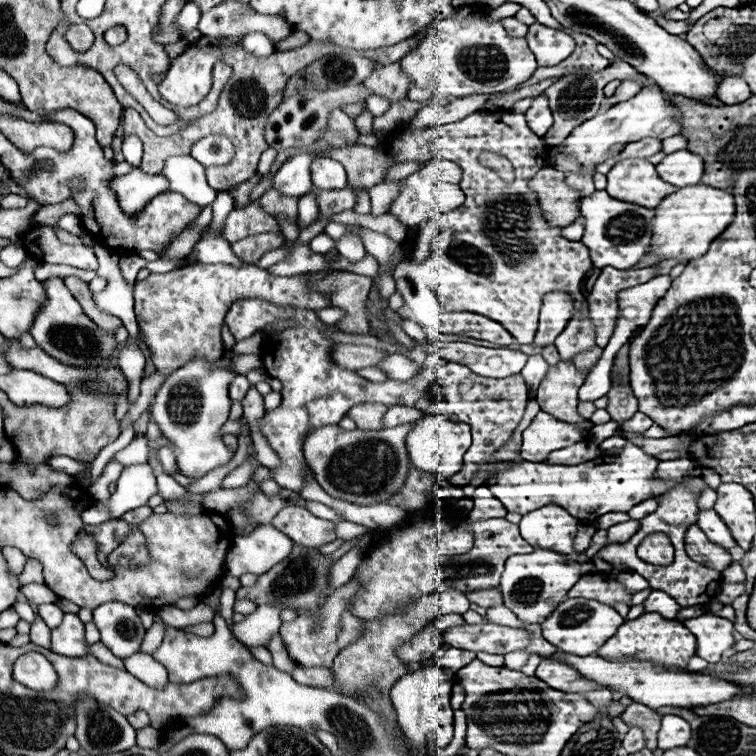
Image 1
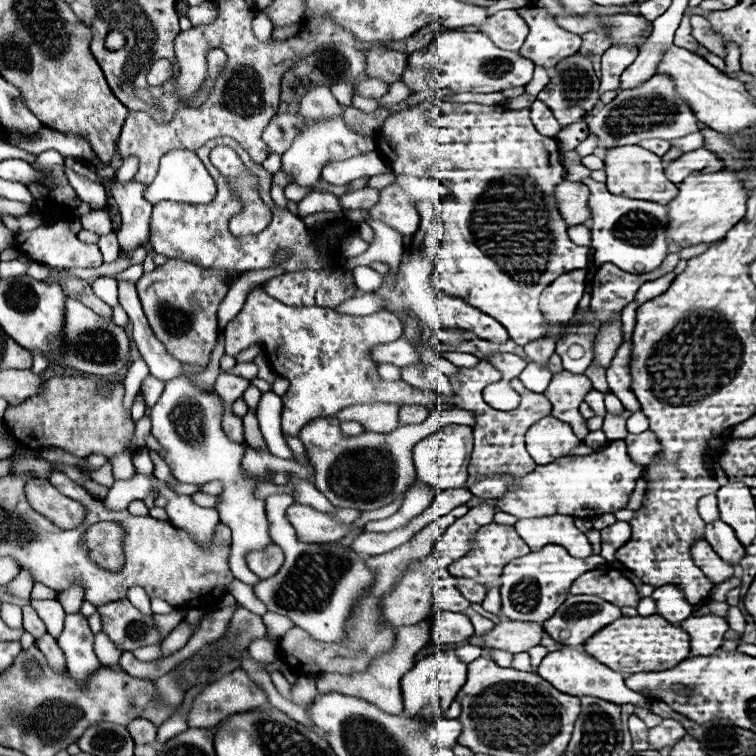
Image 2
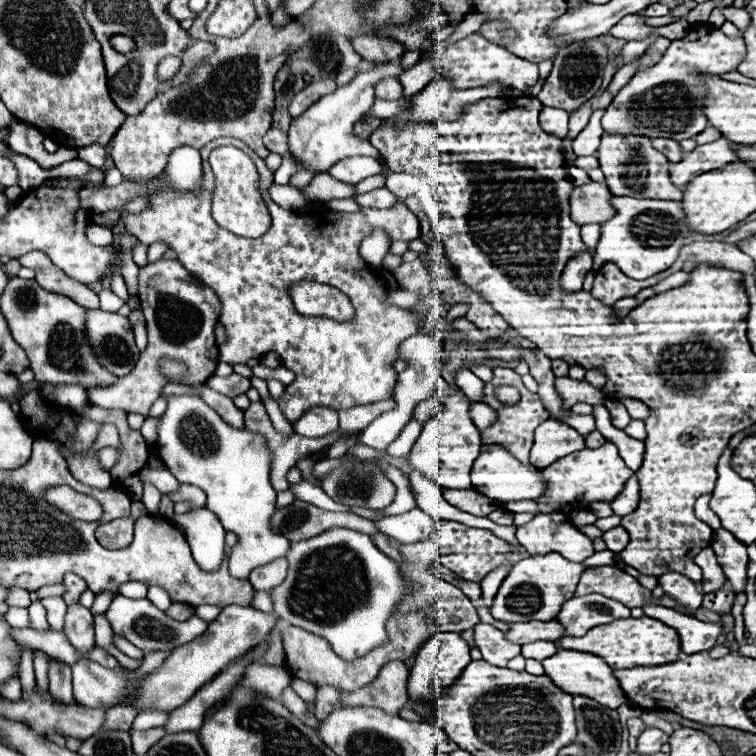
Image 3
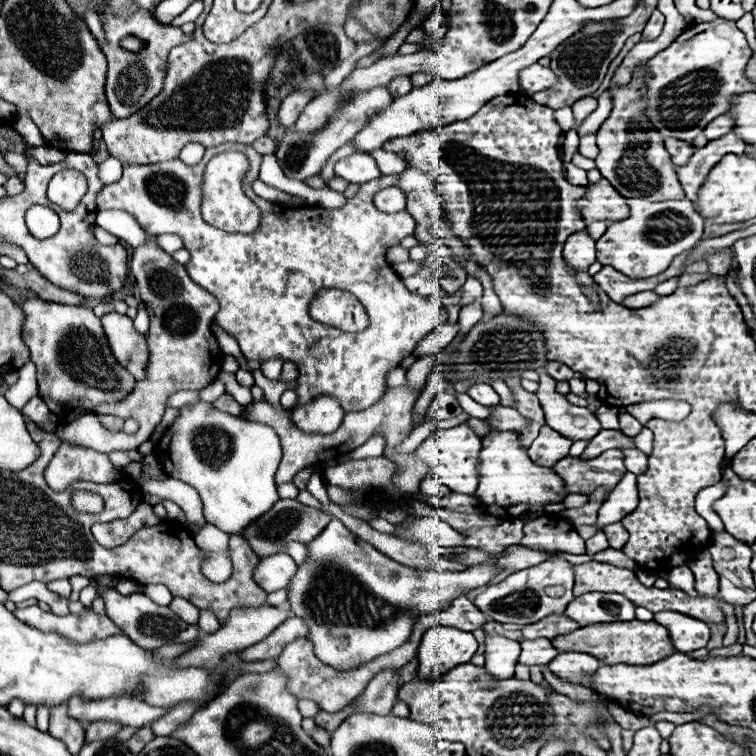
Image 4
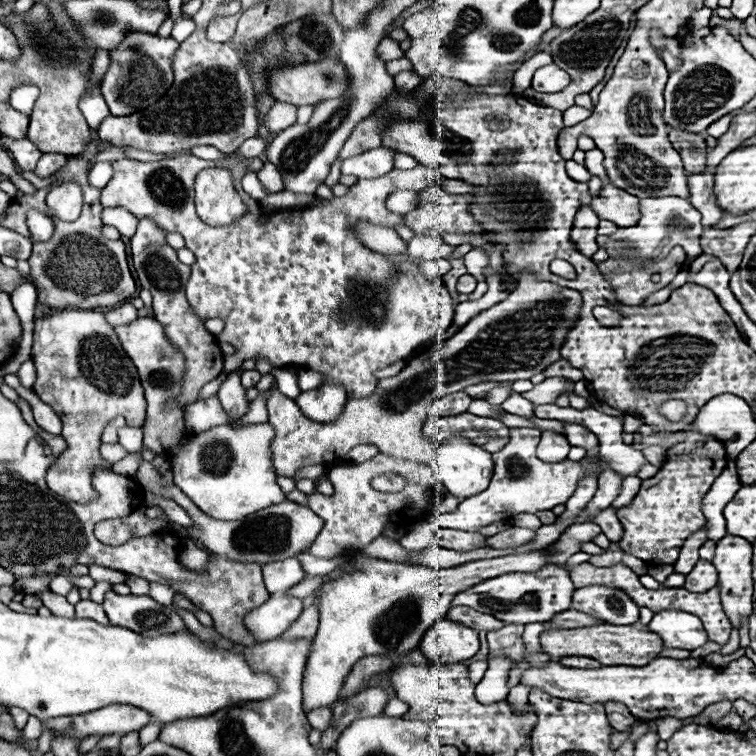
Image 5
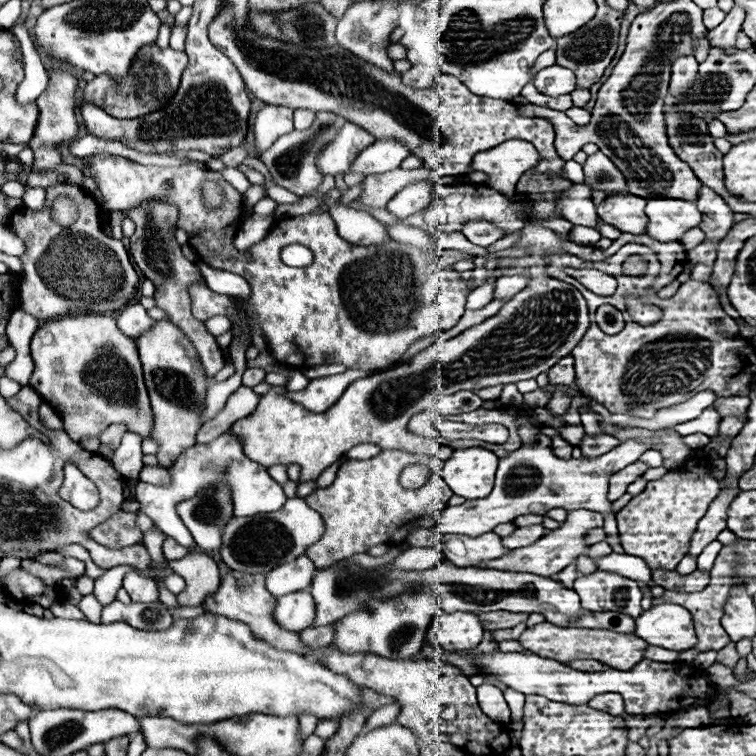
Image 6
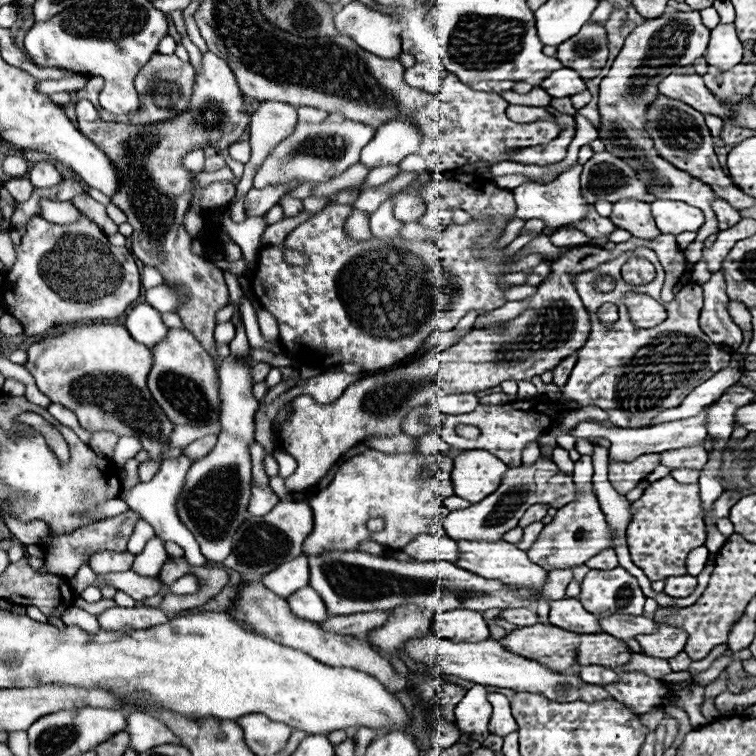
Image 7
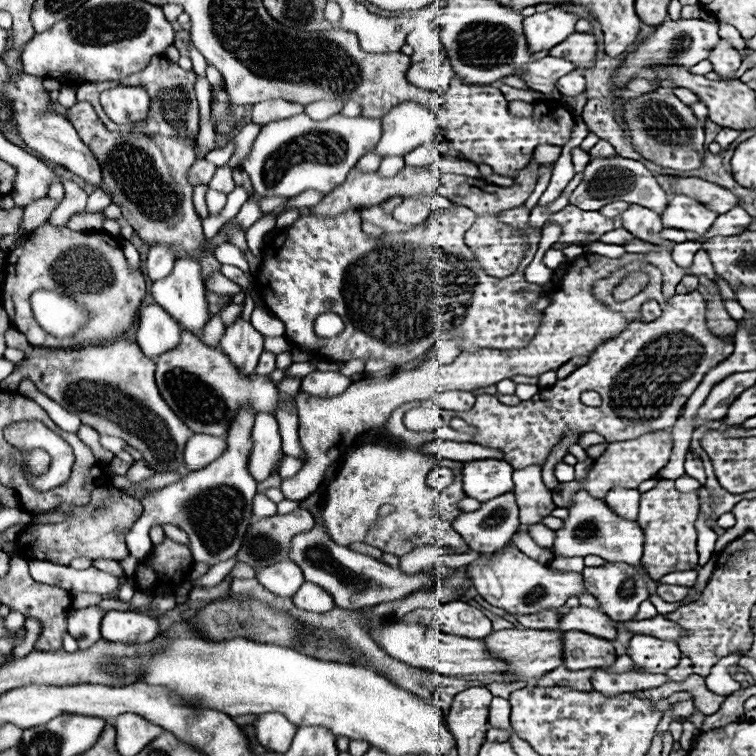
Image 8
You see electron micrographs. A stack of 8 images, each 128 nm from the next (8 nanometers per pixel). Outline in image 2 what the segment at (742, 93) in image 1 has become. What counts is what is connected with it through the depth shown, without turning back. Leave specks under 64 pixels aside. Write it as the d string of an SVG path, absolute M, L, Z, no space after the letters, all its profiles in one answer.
M728 42L725 47L727 49L726 68L728 68L728 72L730 72L730 74L732 74L732 72L740 72L740 64L738 64L738 54L740 54L740 50L738 50L738 46L733 42Z

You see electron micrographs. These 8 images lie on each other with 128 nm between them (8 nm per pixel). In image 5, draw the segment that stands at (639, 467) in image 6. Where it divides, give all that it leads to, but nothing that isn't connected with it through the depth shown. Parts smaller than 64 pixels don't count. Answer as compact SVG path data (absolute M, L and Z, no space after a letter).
M604 470L598 478L598 490L596 490L596 496L592 498L592 502L586 506L584 512L578 514L576 522L586 522L588 516L592 516L592 512L598 512L600 508L608 508L616 496L620 494L620 488L622 488L622 480L626 476L616 472L616 470Z

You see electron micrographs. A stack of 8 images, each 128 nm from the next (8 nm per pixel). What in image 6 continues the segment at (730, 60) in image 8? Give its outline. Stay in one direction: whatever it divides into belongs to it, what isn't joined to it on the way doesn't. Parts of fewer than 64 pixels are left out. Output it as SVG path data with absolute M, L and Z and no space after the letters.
M734 6L732 12L726 16L726 20L708 32L710 44L714 48L724 50L726 54L736 52L736 36L740 32L742 20L744 20L744 10L740 6Z

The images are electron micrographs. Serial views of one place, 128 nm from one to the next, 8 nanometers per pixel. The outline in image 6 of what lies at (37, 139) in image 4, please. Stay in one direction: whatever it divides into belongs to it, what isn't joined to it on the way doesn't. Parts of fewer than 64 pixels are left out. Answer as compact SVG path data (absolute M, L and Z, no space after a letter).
M18 22L14 26L14 32L20 40L22 46L22 54L24 54L24 70L26 70L26 78L20 82L18 90L16 90L16 98L20 100L20 104L26 102L34 102L46 88L48 88L48 72L46 68L40 64L40 54L34 48L32 38L28 36L26 28L22 22Z

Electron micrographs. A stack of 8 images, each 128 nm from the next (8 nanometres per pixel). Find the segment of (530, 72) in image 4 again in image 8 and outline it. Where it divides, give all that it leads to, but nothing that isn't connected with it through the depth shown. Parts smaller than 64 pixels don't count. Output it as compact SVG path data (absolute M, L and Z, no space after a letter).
M580 70L576 72L570 72L568 76L562 76L558 82L556 82L556 88L560 90L562 96L578 96L584 92L584 76Z

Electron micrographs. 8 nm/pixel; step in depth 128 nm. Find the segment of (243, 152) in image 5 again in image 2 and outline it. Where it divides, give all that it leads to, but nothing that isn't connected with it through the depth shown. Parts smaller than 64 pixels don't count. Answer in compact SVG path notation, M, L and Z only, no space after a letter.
M284 112L284 114L276 114L268 128L264 130L262 138L264 142L268 144L268 148L276 154L282 154L286 152L290 146L292 146L292 140L296 136L296 132L302 128L304 120L294 114L294 112Z

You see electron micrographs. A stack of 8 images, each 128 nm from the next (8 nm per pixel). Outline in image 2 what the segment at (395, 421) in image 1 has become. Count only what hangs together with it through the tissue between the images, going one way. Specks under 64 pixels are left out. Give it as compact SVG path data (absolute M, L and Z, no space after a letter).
M400 406L398 422L400 424L418 424L418 422L426 420L430 414L432 414L432 410L428 406Z

